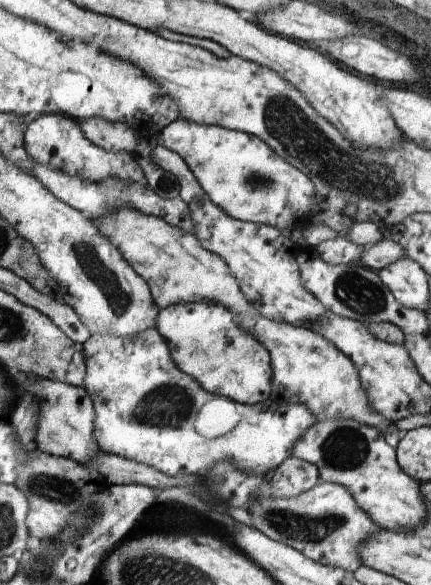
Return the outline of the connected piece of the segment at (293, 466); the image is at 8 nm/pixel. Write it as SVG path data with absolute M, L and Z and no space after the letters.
M291 455L273 471L270 493L276 499L296 497L317 486L321 481L320 469L316 464L302 461Z

